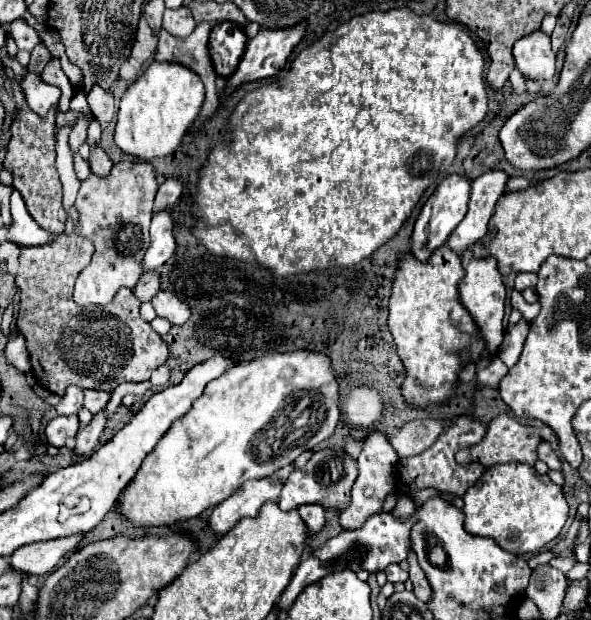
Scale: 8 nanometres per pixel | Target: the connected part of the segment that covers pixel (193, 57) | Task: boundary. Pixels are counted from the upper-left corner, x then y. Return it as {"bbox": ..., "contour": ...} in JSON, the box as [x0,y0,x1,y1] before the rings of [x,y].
{"bbox":[156,23,218,133],"contour":[[[198,23],[198,27],[186,37],[186,39],[178,39],[178,37],[170,37],[170,33],[166,33],[164,29],[158,31],[158,47],[156,47],[156,61],[166,61],[166,63],[180,63],[184,67],[188,67],[190,71],[198,73],[198,77],[204,83],[206,89],[206,101],[200,109],[198,119],[192,125],[192,133],[200,133],[200,125],[210,119],[216,109],[218,109],[218,91],[216,91],[216,73],[214,67],[210,65],[210,57],[208,57],[208,37],[210,37],[210,29],[212,25],[202,25]]]}

